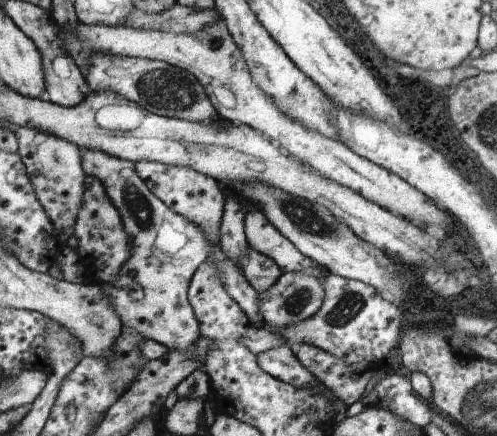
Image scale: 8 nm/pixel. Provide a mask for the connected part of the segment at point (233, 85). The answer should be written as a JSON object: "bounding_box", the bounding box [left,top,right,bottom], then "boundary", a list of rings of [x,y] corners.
{"bounding_box":[57,17,468,247],"boundary":[[[216,17],[211,25],[191,34],[136,30],[122,25],[84,24],[81,24],[76,33],[66,33],[58,24],[57,27],[64,50],[67,50],[74,59],[84,74],[84,78],[87,73],[89,56],[96,51],[127,57],[156,59],[183,68],[199,80],[220,118],[232,124],[251,126],[270,138],[285,152],[318,171],[322,176],[348,187],[361,194],[366,200],[391,213],[407,218],[415,224],[440,227],[450,238],[455,239],[464,247],[464,244],[459,240],[467,241],[468,234],[462,231],[458,222],[455,222],[449,212],[442,210],[424,193],[401,179],[397,174],[352,152],[344,143],[326,138],[319,132],[306,128],[302,123],[291,121],[282,113],[272,97],[264,94],[252,82],[242,53],[221,17]]]}

